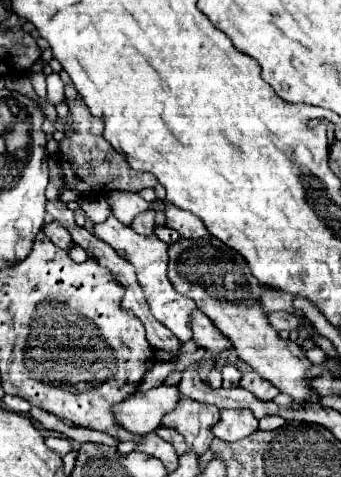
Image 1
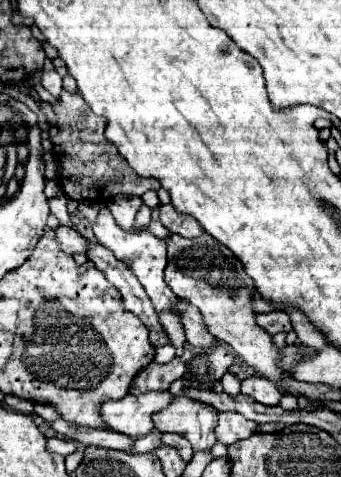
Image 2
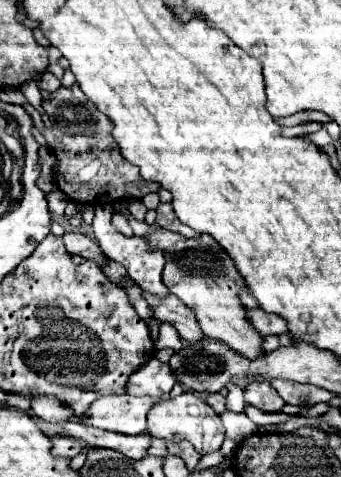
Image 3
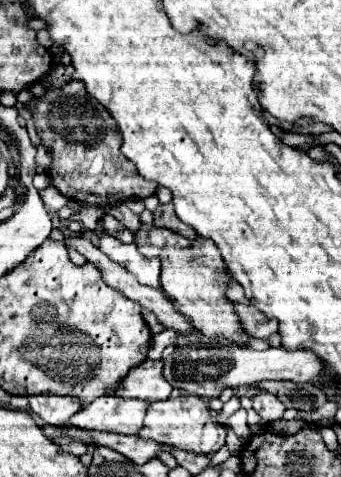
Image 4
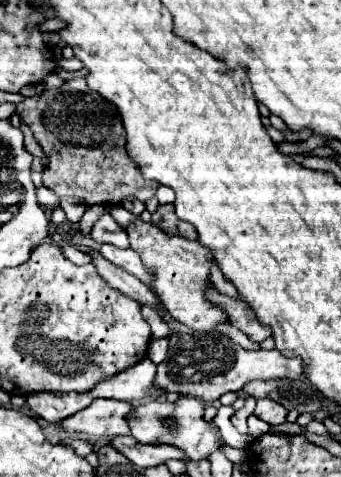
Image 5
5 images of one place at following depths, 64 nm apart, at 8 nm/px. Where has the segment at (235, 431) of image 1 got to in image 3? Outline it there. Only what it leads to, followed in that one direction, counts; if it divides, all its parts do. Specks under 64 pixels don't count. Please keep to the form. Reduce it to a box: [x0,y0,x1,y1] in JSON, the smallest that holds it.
[220,410,258,442]

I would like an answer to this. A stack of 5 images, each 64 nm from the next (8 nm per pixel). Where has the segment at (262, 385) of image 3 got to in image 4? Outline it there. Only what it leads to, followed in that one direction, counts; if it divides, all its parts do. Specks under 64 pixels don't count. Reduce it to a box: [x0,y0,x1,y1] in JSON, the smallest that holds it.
[250,392,284,422]

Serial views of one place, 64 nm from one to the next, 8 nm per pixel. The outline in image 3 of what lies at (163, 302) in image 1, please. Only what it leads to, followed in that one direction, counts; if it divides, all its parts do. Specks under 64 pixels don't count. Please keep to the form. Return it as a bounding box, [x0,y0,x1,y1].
[92,204,182,350]

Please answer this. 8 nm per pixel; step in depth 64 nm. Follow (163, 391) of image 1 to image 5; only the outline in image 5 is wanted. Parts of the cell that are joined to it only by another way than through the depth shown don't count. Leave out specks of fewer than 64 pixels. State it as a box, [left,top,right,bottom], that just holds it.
[62,398,134,438]

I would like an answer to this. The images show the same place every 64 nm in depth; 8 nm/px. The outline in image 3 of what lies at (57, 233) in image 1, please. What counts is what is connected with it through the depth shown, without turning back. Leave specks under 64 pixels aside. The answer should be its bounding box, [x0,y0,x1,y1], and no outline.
[62,232,104,266]

